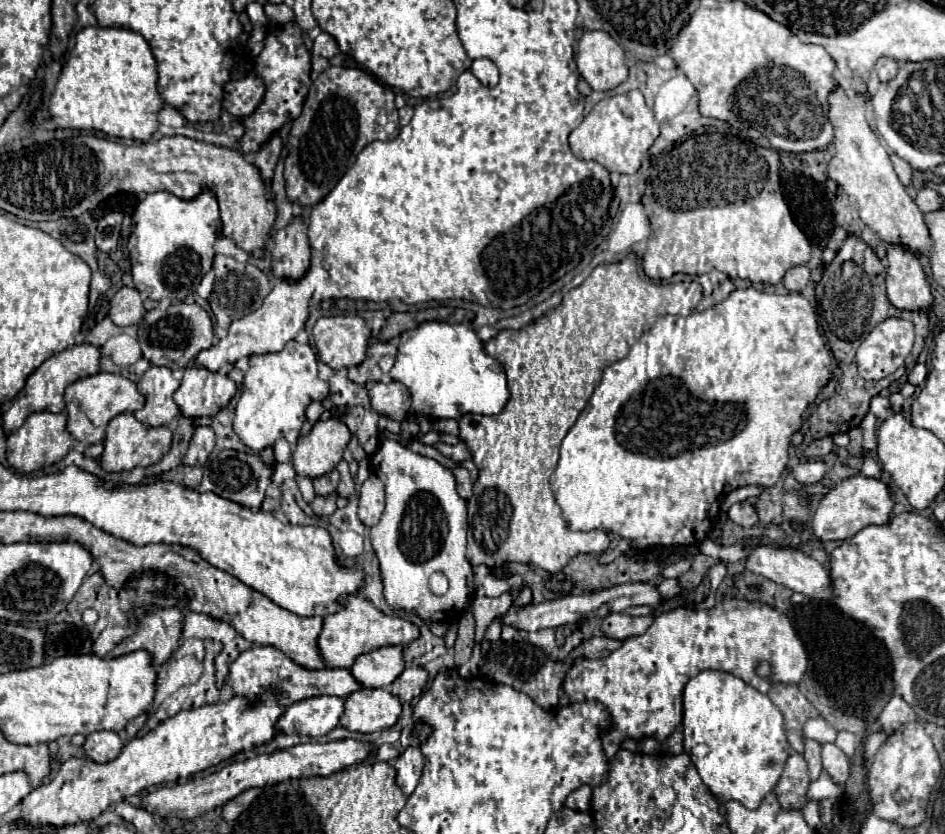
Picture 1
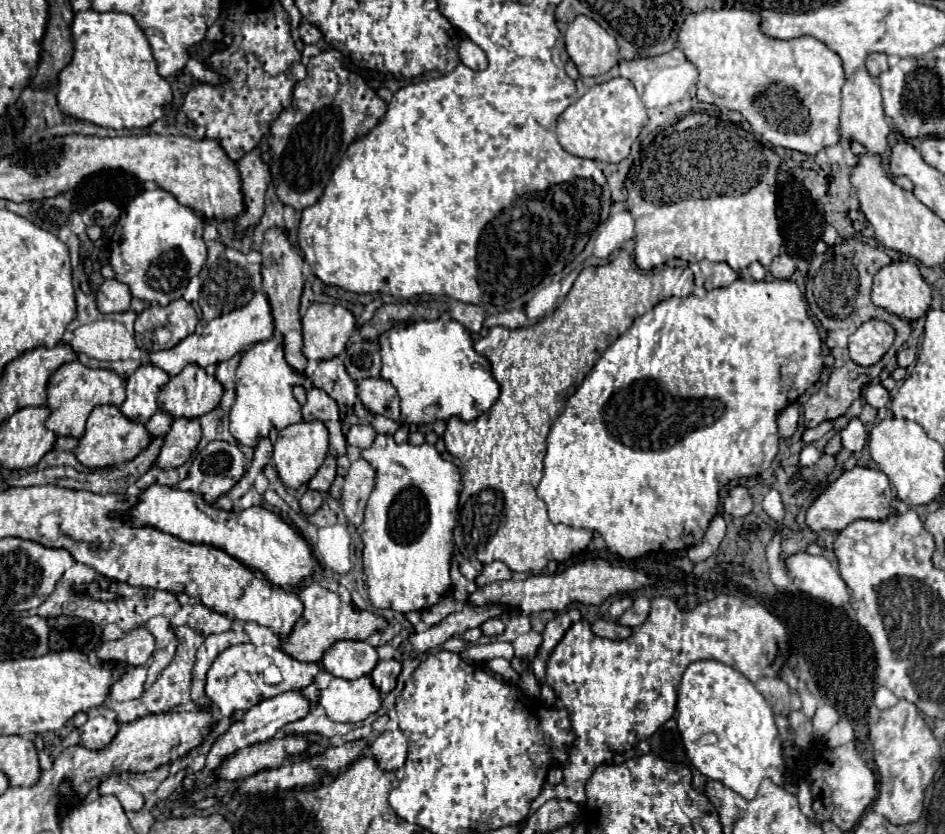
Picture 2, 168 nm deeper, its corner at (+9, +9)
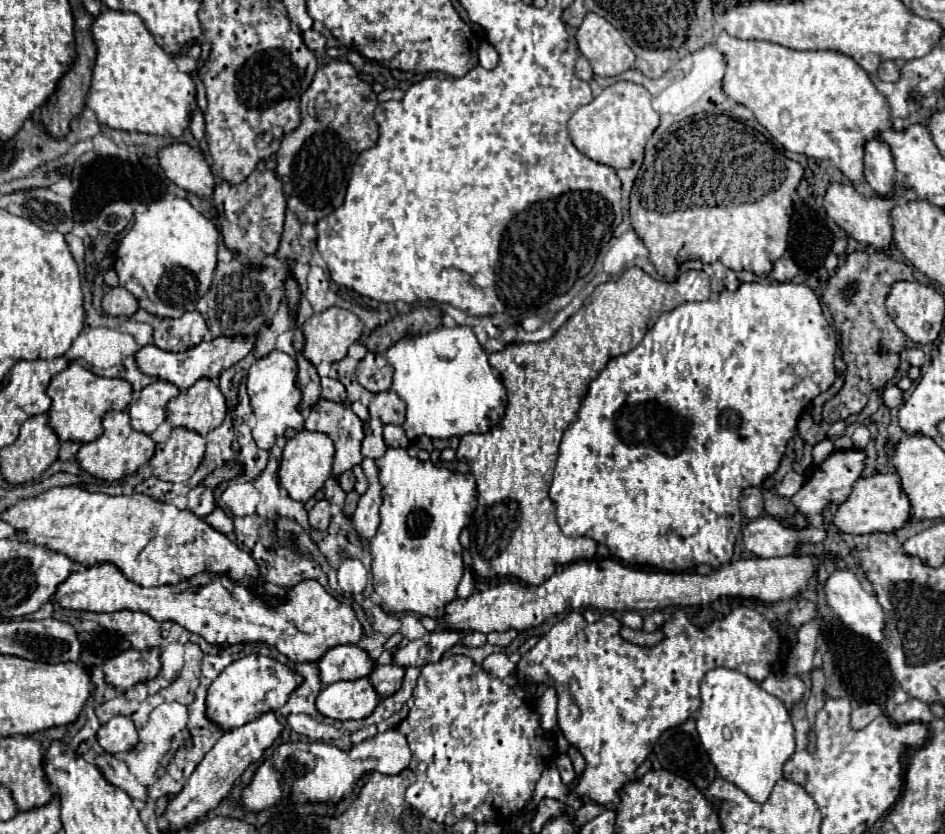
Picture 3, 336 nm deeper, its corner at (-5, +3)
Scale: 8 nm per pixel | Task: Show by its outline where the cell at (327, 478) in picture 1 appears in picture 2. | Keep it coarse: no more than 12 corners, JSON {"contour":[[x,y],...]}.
{"contour":[[328,455],[308,489],[324,493],[336,477],[336,459]]}

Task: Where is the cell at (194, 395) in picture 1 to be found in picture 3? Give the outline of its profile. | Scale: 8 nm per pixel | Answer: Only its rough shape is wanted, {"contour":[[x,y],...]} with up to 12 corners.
{"contour":[[198,379],[166,405],[166,421],[200,435],[226,417],[226,399]]}

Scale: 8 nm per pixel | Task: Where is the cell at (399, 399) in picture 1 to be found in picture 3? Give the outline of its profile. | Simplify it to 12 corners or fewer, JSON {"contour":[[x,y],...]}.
{"contour":[[394,391],[372,397],[370,415],[402,425],[406,403]]}

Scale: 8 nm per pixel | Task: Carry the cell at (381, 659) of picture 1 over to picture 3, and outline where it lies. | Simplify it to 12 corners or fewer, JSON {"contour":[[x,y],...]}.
{"contour":[[338,645],[318,661],[322,683],[356,681],[376,661],[358,645]]}

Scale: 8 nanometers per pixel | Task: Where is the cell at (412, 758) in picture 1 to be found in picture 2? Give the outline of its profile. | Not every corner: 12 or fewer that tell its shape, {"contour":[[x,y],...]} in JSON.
{"contour":[[398,729],[384,731],[368,753],[386,771],[406,761],[408,741]]}

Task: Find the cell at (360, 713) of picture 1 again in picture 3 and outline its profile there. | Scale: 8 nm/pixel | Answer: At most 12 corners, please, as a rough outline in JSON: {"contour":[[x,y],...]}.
{"contour":[[368,679],[326,685],[316,709],[330,719],[372,715],[382,697]]}

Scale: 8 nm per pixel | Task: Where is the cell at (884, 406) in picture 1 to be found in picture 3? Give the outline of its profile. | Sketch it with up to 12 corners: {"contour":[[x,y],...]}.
{"contour":[[894,383],[884,387],[882,401],[888,409],[904,403]]}

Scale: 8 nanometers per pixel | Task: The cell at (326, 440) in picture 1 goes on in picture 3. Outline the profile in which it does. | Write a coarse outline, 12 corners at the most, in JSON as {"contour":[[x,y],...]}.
{"contour":[[298,431],[280,459],[280,485],[306,503],[330,479],[334,443]]}

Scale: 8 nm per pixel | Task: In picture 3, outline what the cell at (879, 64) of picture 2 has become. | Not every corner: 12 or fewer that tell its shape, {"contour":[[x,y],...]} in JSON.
{"contour":[[894,61],[880,63],[880,81],[898,81],[900,69]]}

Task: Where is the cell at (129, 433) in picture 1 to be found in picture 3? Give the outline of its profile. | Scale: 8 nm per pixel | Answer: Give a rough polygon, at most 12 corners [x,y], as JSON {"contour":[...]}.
{"contour":[[126,411],[104,415],[104,433],[84,443],[80,467],[118,481],[156,451]]}

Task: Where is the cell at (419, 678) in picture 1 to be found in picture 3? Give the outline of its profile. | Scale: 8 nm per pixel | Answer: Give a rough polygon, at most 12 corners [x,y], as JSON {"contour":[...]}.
{"contour":[[376,665],[370,675],[382,697],[394,695],[404,679],[398,665]]}

